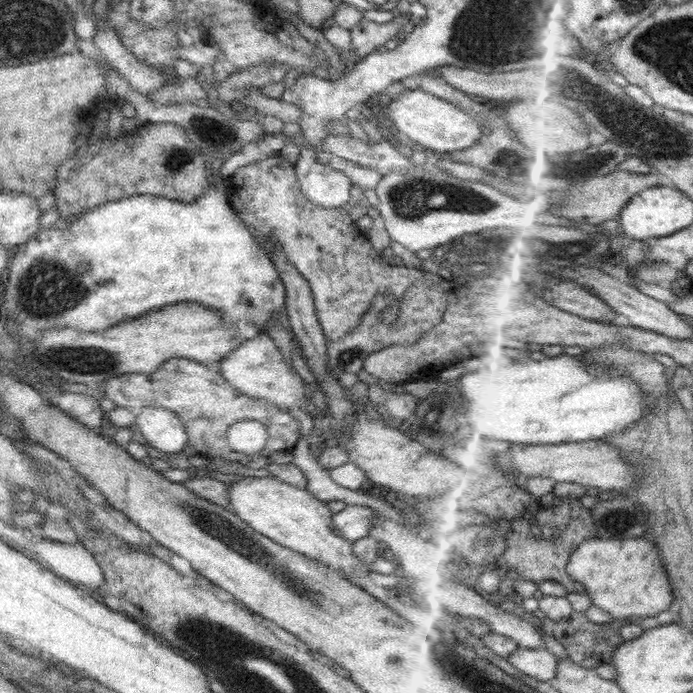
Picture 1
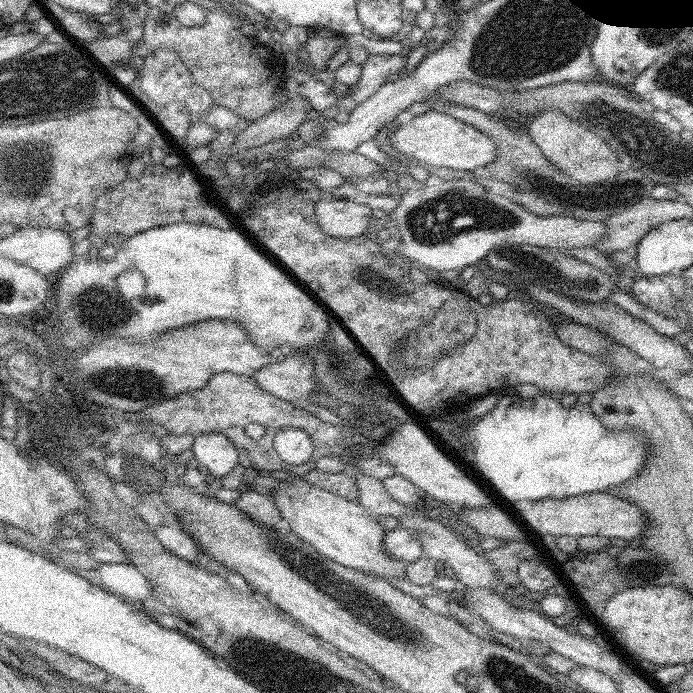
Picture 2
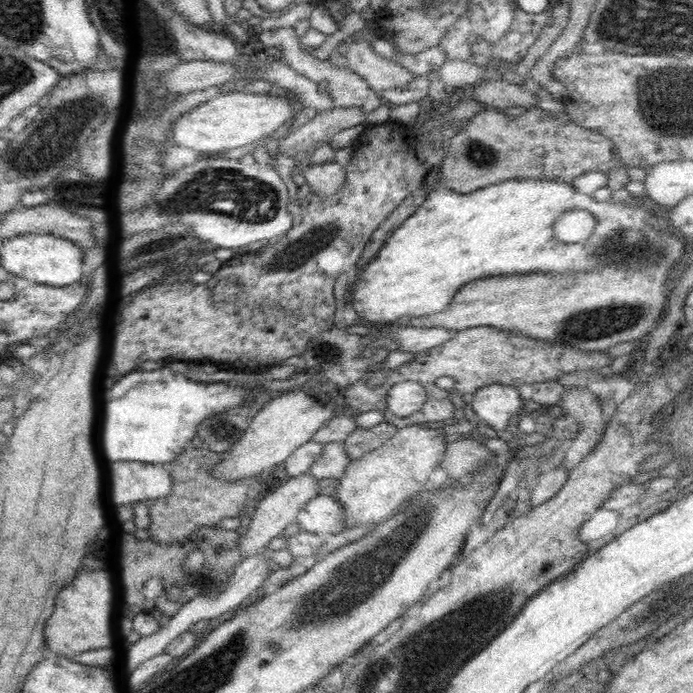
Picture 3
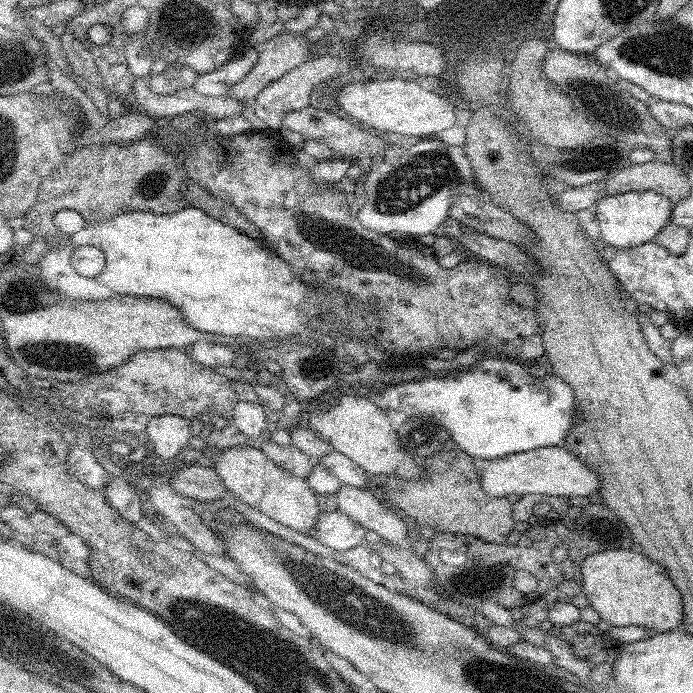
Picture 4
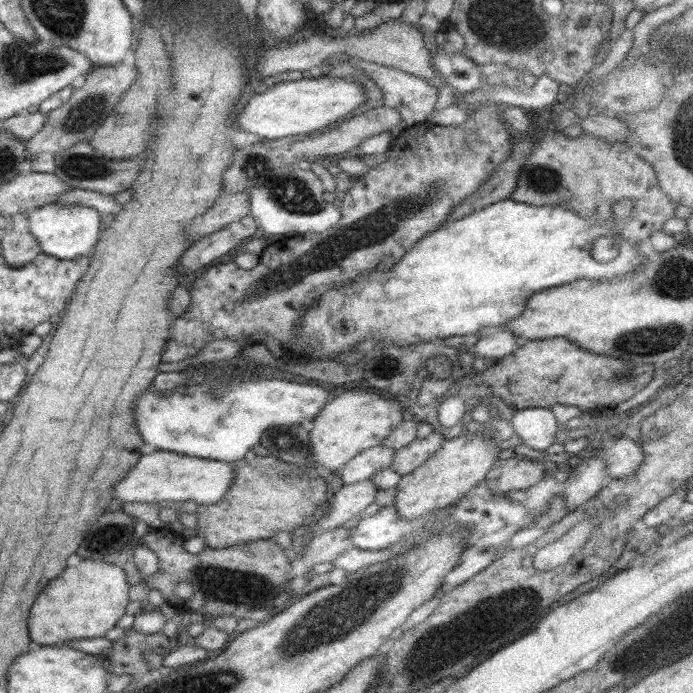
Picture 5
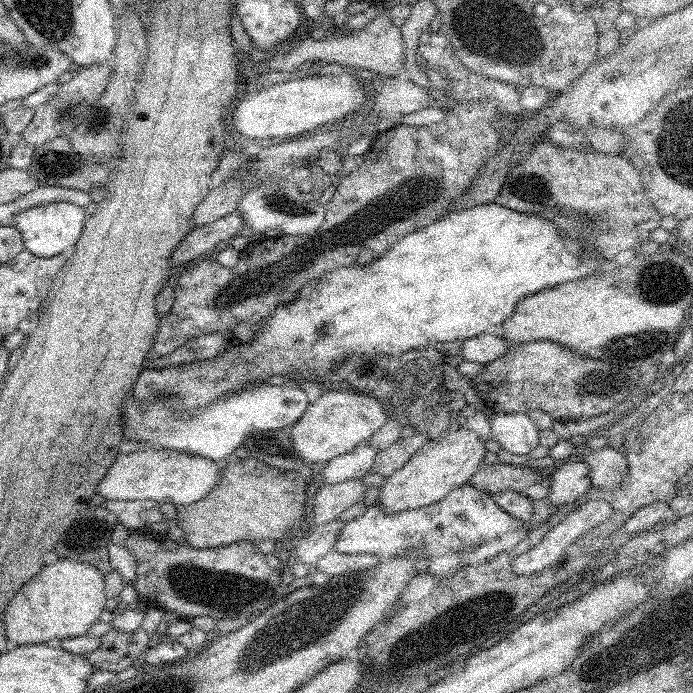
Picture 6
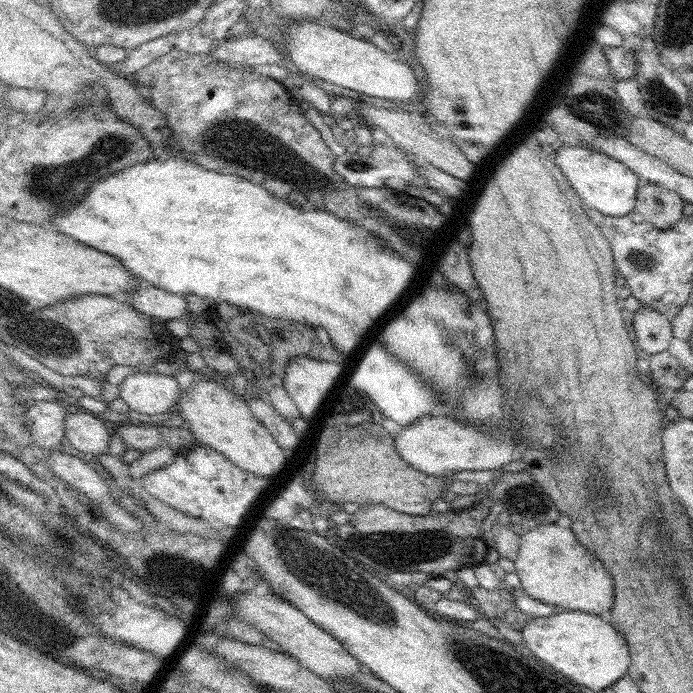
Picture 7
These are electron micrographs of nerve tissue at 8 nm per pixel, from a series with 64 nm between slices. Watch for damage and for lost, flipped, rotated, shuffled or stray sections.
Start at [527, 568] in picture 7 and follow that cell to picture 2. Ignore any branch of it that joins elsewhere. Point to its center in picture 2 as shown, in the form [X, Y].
[662, 624]

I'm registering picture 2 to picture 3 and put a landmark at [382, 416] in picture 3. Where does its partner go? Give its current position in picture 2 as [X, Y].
[317, 460]

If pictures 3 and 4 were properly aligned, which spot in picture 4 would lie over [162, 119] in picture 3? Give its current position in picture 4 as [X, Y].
[464, 100]

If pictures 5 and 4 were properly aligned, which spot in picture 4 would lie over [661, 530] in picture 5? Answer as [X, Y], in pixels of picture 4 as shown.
[44, 543]

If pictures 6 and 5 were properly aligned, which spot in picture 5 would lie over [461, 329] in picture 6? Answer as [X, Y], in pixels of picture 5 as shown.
[482, 325]

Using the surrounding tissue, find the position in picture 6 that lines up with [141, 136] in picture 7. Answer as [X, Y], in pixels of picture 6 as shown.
[507, 180]

